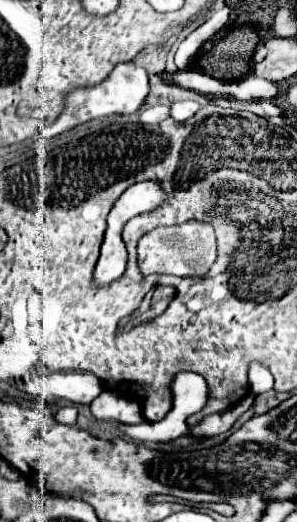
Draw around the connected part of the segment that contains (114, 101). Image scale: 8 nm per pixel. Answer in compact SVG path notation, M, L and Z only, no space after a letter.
M127 61L127 63L121 63L117 65L111 75L99 83L97 87L89 87L89 89L75 89L67 95L67 105L65 105L65 111L59 115L59 119L55 123L51 123L49 127L43 129L41 137L47 141L55 135L61 135L65 131L71 131L73 127L77 125L83 125L87 121L93 121L93 119L99 119L99 117L107 117L107 115L131 115L131 113L137 113L141 109L141 105L145 103L149 95L149 77L145 73L143 67L137 67L135 63Z

